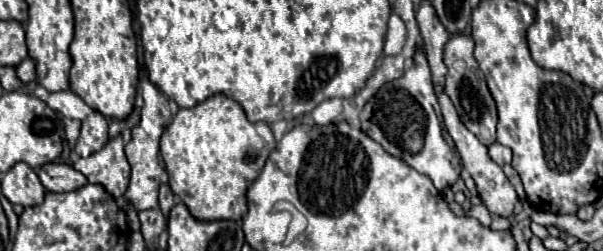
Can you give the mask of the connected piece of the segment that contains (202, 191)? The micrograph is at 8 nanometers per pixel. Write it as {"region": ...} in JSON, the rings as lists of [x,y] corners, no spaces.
{"region":[[[213,95],[191,109],[179,109],[171,123],[165,127],[165,133],[161,137],[161,157],[165,161],[165,171],[169,175],[169,187],[173,195],[177,195],[189,207],[191,215],[201,221],[239,221],[247,213],[245,191],[257,179],[273,149],[275,139],[269,125],[263,121],[251,123],[245,117],[241,105],[225,95]]]}

